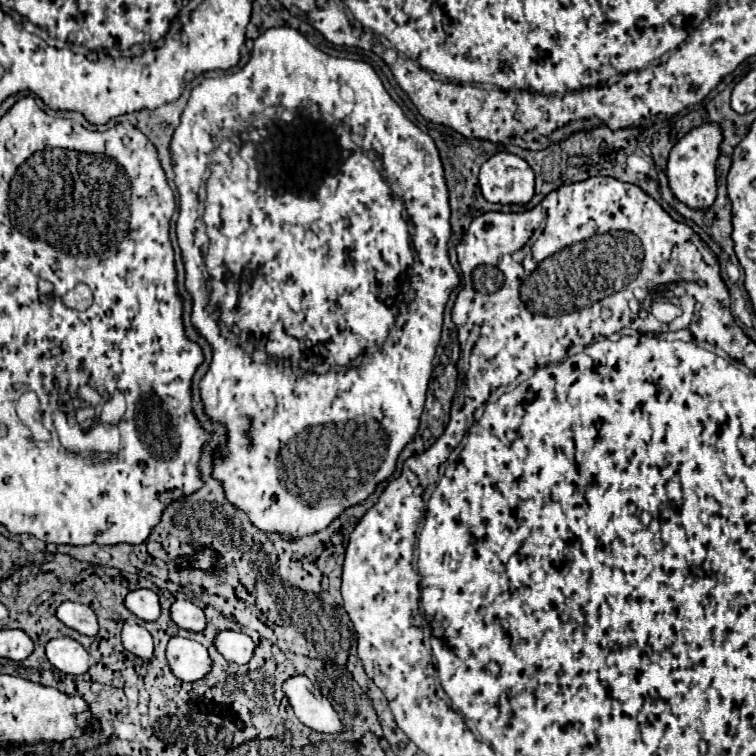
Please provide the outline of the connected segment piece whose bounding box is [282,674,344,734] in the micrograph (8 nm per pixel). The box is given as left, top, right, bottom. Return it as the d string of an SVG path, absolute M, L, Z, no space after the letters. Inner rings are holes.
M302 674L290 676L282 684L288 702L298 716L298 720L316 730L316 732L330 732L338 734L344 730L340 714L334 712L332 704L320 694L320 690Z

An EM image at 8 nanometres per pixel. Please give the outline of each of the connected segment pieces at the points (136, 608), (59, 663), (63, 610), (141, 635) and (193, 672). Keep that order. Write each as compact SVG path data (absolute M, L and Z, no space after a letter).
M134 590L128 592L124 598L124 606L138 618L142 620L156 620L160 616L160 604L158 604L158 594L152 590Z
M54 638L46 644L46 658L64 674L84 674L90 654L72 638Z
M62 602L56 610L56 618L66 624L72 630L78 630L86 636L98 634L98 620L90 606L78 604L78 602Z
M124 622L122 644L128 652L132 652L138 658L150 658L154 652L154 642L152 642L150 632L134 622Z
M172 636L166 646L166 660L174 672L176 678L182 682L194 682L200 680L210 672L212 660L206 652L206 648L200 642L194 642L190 638Z

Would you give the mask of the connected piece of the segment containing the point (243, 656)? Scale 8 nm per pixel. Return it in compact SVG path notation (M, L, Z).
M220 630L214 638L214 646L226 660L236 664L246 664L254 652L254 642L250 636L234 630Z

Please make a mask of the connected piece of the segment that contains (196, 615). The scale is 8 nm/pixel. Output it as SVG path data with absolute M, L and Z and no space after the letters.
M174 600L170 606L170 618L178 628L192 632L200 632L206 626L206 616L202 608L198 608L190 600Z

